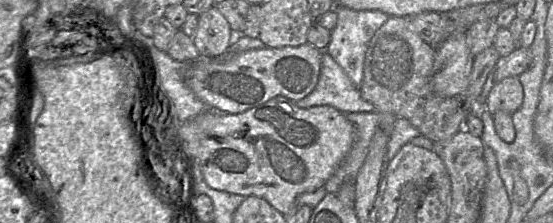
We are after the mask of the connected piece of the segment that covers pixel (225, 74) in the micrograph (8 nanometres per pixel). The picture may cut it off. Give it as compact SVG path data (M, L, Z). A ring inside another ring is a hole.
M309 44L298 47L263 48L236 55L226 51L219 57L201 58L187 66L187 86L209 109L239 114L276 96L298 101L317 85L324 51Z

